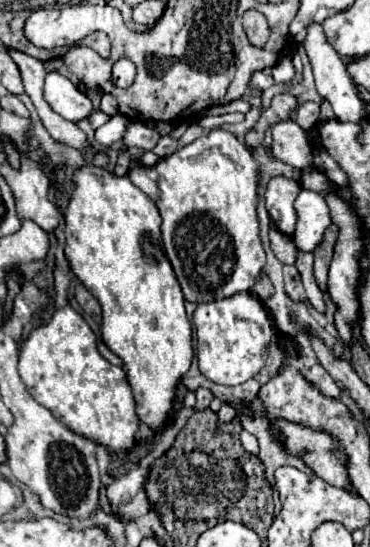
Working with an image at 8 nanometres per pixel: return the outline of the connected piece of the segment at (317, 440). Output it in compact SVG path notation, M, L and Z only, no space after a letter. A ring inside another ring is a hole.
M278 420L276 424L288 436L288 452L300 456L314 470L314 474L326 480L328 484L350 488L348 474L344 468L344 456L336 450L336 444L328 434L286 420Z

